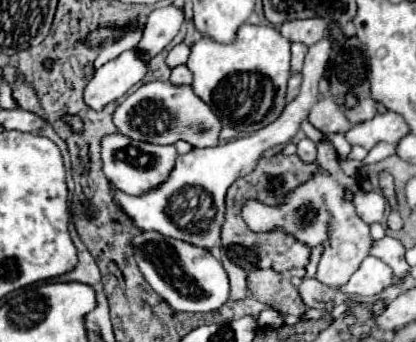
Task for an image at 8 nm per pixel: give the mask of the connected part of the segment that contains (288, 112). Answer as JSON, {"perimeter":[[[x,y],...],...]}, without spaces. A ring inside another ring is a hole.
{"perimeter":[[[324,38],[316,42],[316,46],[310,46],[302,70],[302,88],[294,102],[290,102],[284,112],[268,124],[266,128],[242,136],[236,140],[222,142],[212,148],[192,148],[188,154],[178,156],[176,166],[168,174],[168,178],[158,184],[156,188],[148,190],[140,196],[130,196],[116,186],[112,186],[112,198],[114,204],[140,228],[140,230],[156,230],[164,236],[184,240],[188,244],[212,250],[214,246],[220,246],[220,232],[226,216],[226,190],[240,178],[250,174],[262,154],[270,146],[280,146],[290,142],[296,132],[300,130],[300,122],[308,116],[308,110],[318,102],[318,80],[324,76],[326,62],[330,54],[330,40]]]}

